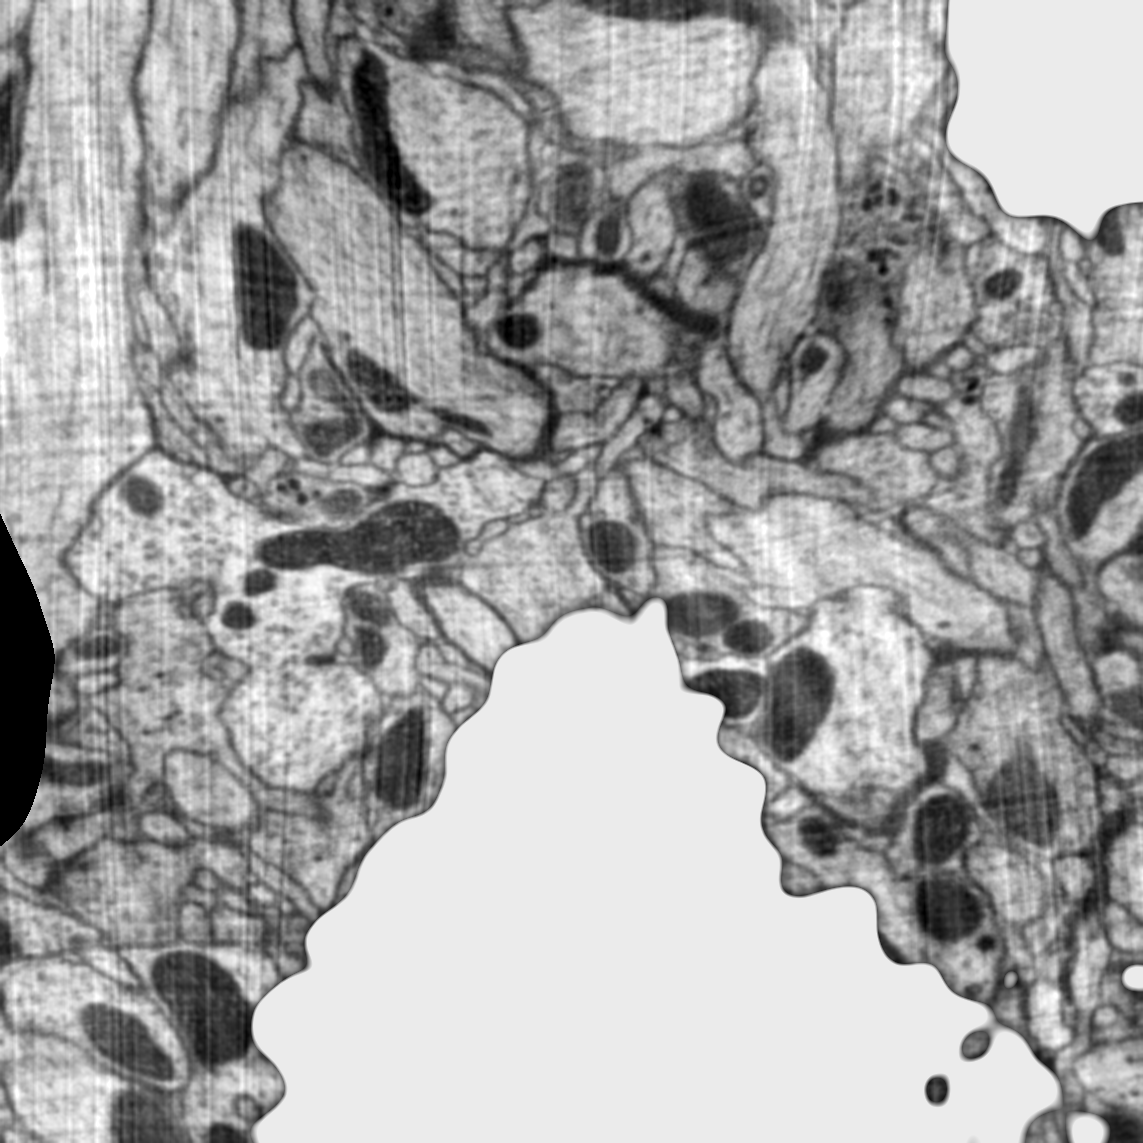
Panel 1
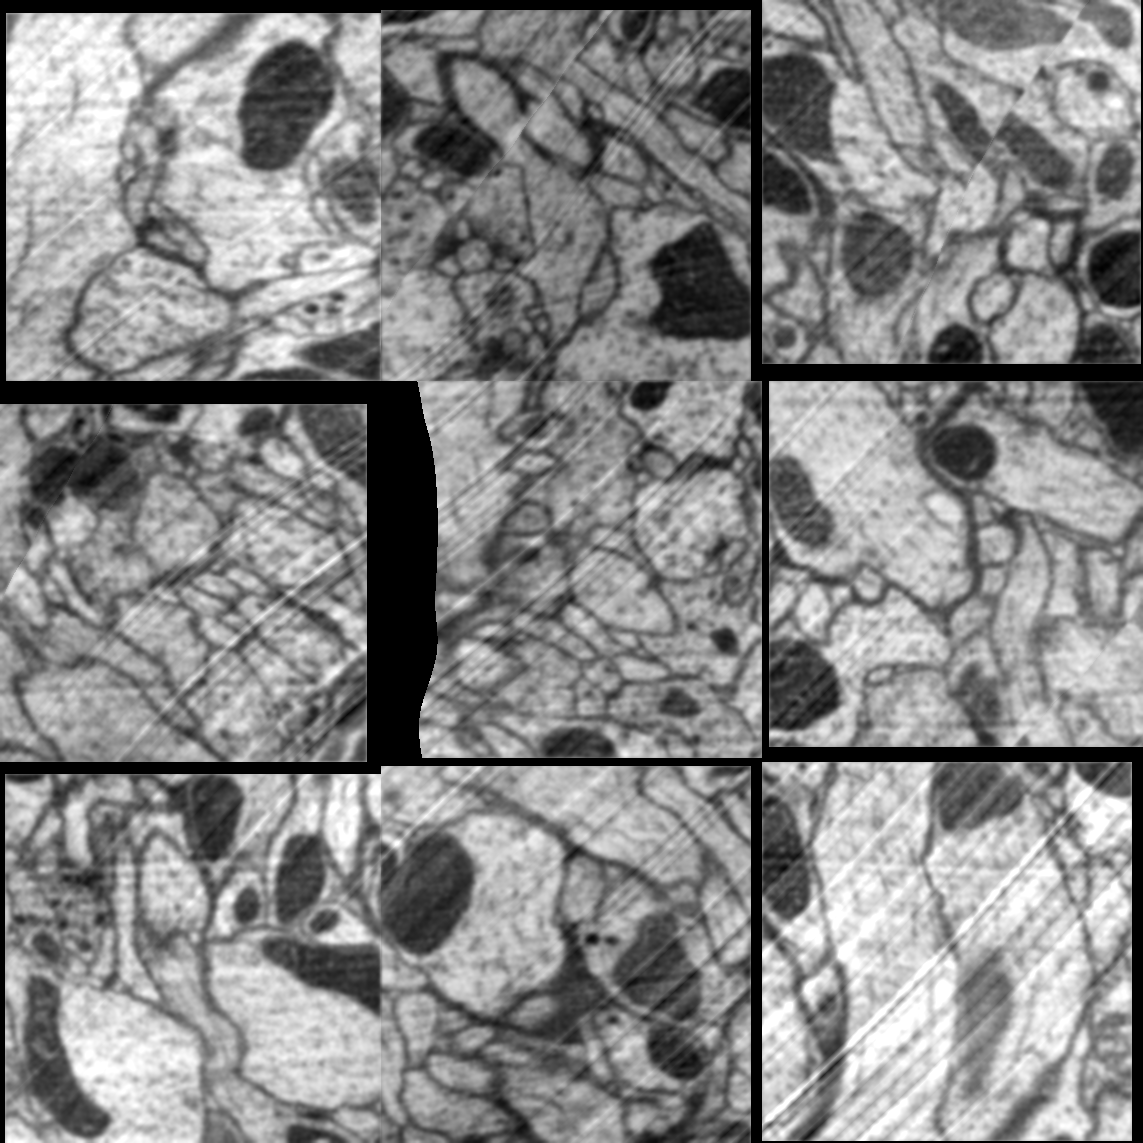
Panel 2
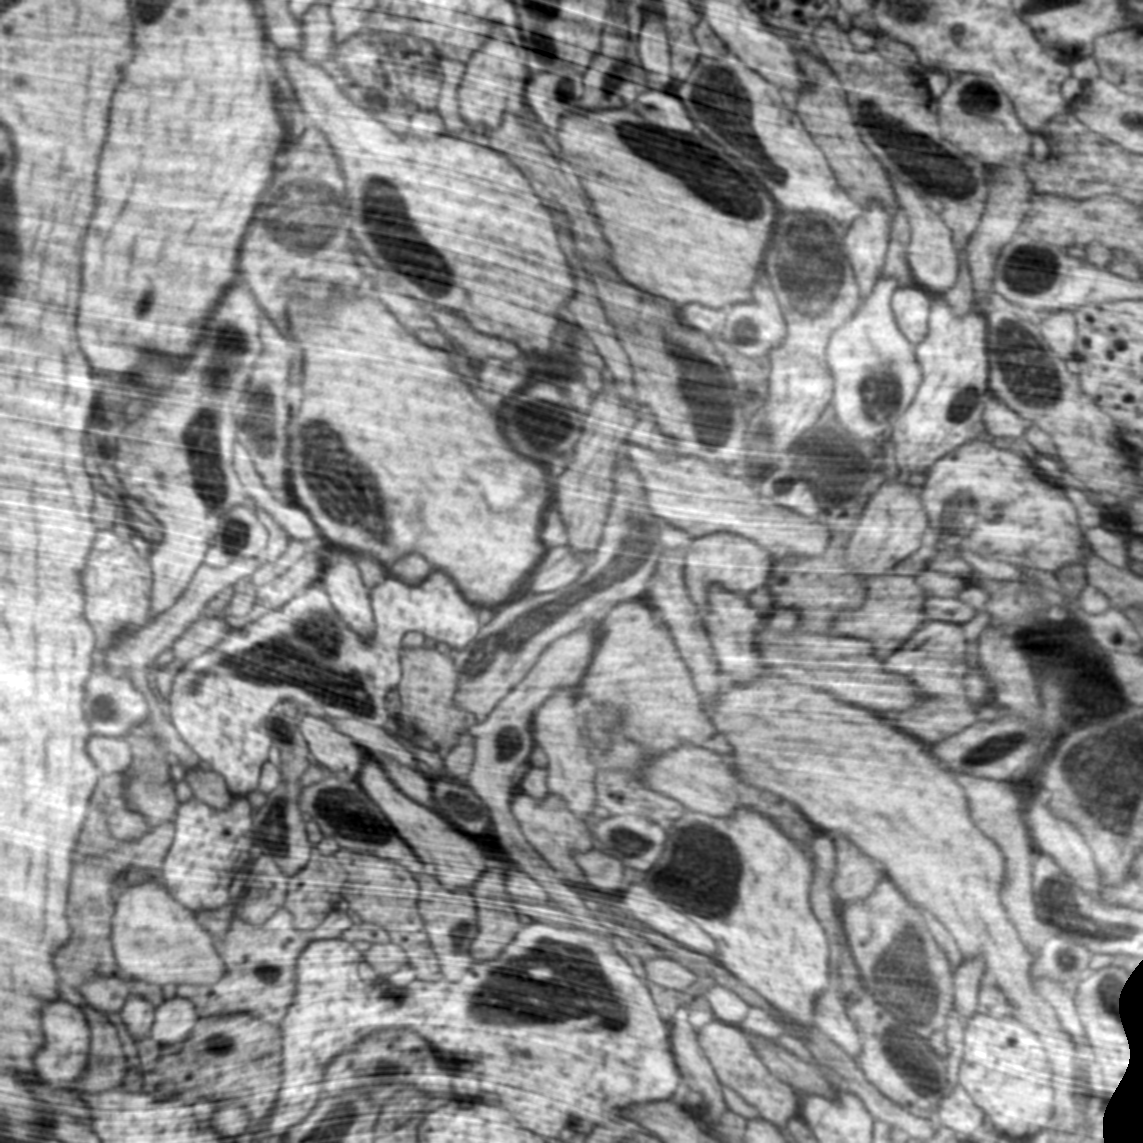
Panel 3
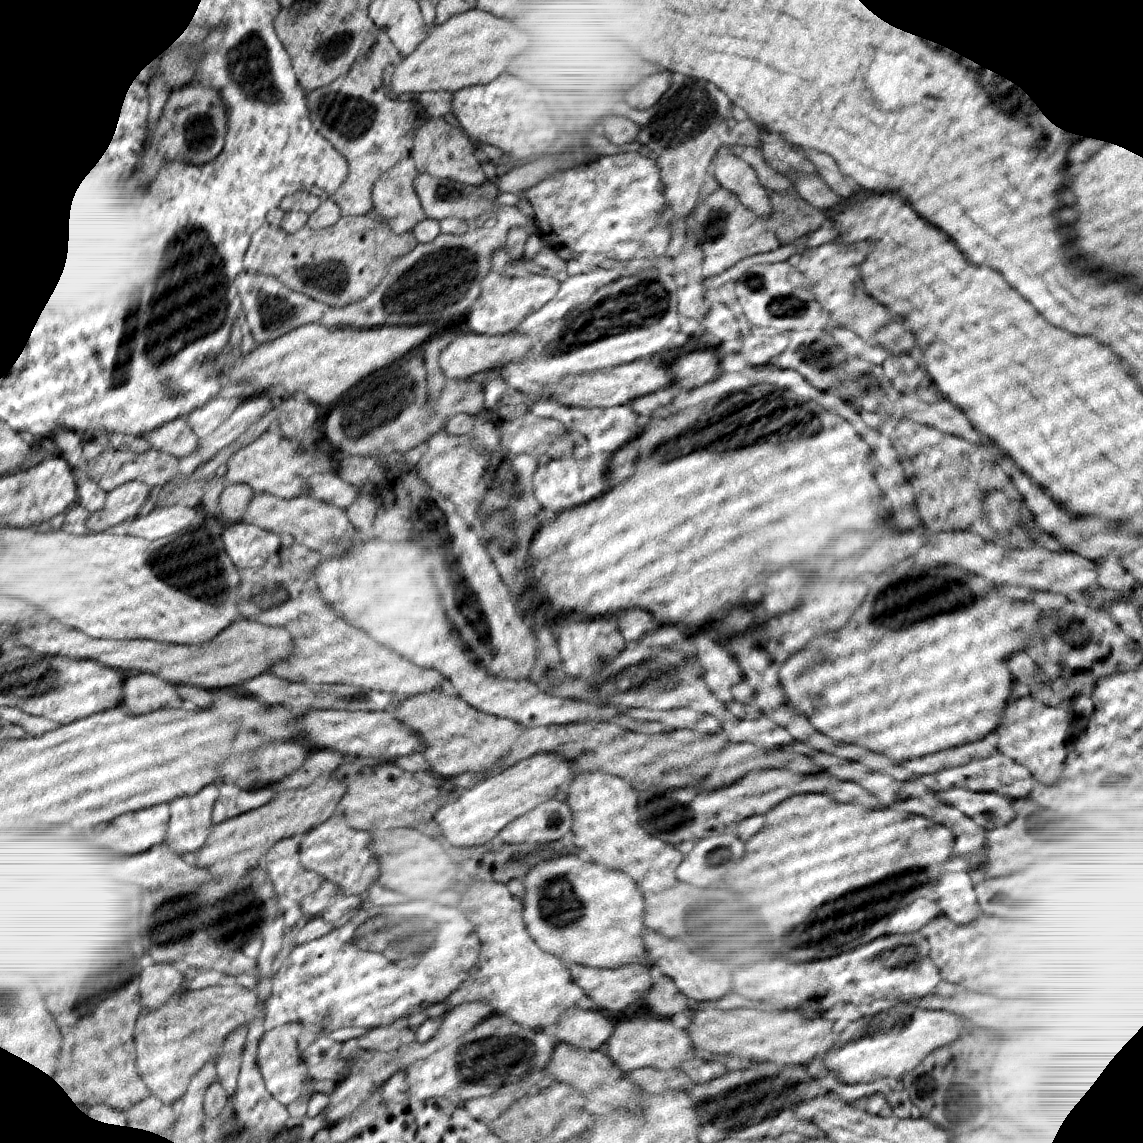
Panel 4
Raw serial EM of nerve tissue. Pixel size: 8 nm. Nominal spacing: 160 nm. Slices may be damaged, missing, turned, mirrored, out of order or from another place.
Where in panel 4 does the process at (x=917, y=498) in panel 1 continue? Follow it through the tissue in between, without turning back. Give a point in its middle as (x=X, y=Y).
(x=342, y=856)

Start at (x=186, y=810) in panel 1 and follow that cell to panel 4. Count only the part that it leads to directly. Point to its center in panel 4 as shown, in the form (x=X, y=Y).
(x=472, y=48)

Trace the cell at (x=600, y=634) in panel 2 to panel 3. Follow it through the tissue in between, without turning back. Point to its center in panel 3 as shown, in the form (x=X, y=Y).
(x=139, y=1018)

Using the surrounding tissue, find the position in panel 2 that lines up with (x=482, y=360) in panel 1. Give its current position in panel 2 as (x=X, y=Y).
(x=895, y=472)

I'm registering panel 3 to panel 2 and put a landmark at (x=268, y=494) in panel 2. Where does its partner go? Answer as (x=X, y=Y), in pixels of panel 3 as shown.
(x=979, y=453)

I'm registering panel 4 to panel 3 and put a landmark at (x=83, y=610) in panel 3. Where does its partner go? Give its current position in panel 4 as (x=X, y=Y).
(x=789, y=119)

